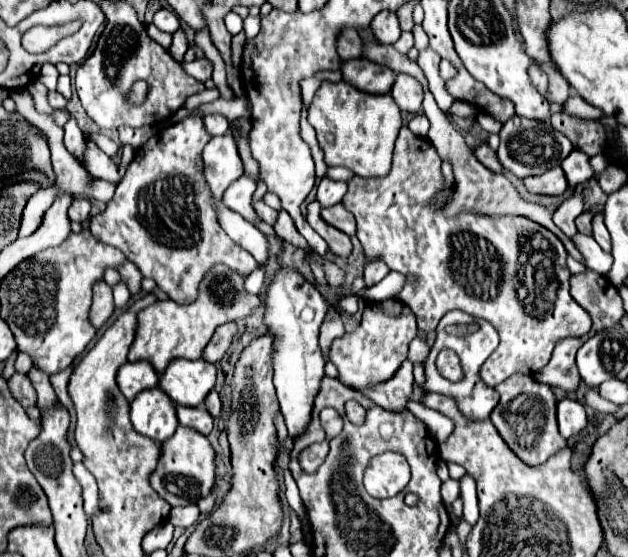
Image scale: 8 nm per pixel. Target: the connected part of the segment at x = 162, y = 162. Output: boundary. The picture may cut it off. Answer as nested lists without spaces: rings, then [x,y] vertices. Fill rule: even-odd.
[[[190,116],[178,124],[170,124],[158,130],[144,146],[136,150],[134,160],[128,164],[122,182],[116,186],[116,196],[112,198],[112,202],[108,202],[106,210],[90,220],[90,232],[94,232],[96,240],[120,248],[126,258],[136,264],[144,278],[152,278],[158,288],[162,288],[178,304],[190,304],[196,300],[198,286],[206,276],[206,270],[210,270],[210,266],[214,264],[230,266],[230,270],[242,274],[244,278],[258,268],[254,256],[234,244],[222,230],[210,204],[210,188],[206,186],[202,174],[200,156],[210,138],[212,136],[204,130],[200,116]]]

